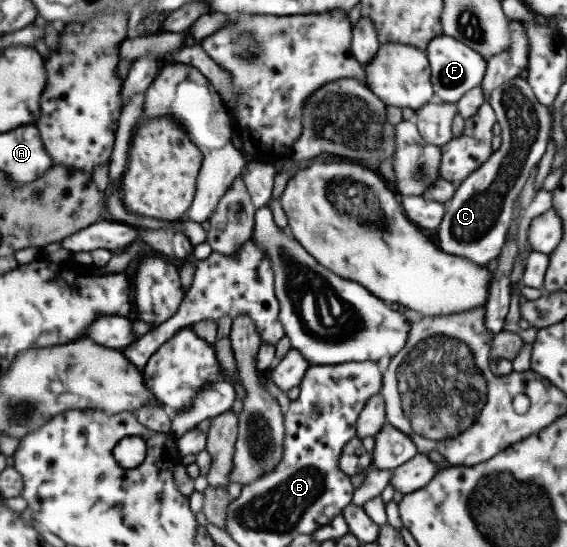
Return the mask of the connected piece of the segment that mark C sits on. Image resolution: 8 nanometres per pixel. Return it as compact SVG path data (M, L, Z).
M513 77L490 92L488 105L500 126L500 145L490 158L466 179L456 184L452 197L443 203L444 215L437 230L437 246L444 253L477 263L488 263L499 255L508 235L513 199L541 159L550 132L550 109L534 98L524 78Z

